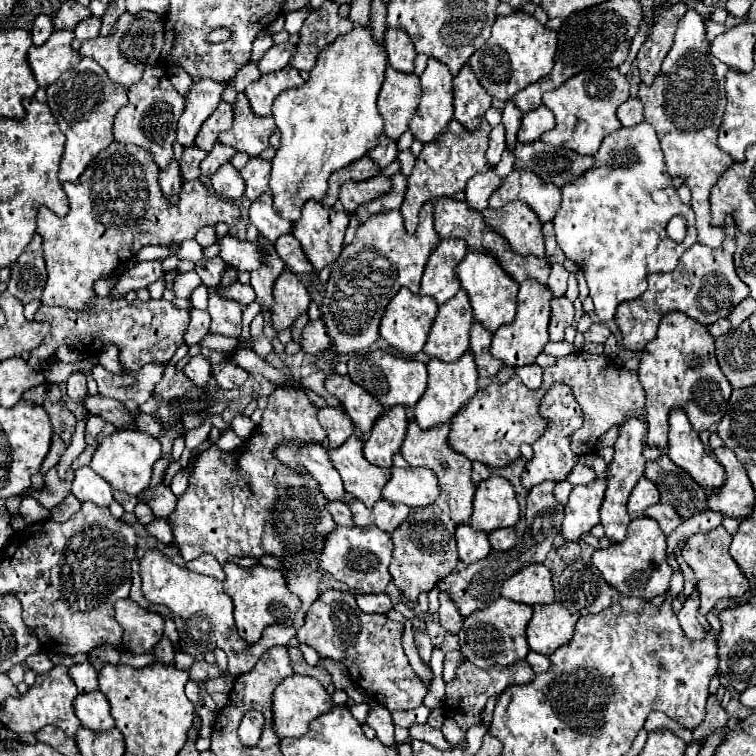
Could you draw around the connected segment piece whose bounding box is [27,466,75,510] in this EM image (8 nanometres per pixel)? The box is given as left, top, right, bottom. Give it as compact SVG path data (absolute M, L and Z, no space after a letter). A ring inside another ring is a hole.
M53 466L47 474L45 474L45 488L41 490L41 492L33 492L31 488L27 490L29 492L29 496L33 496L33 498L37 498L45 508L53 508L53 506L57 506L57 504L61 504L63 500L65 500L65 496L69 494L69 488L71 488L71 480L73 480L73 476L75 476L75 470L67 470L67 476L65 476L65 480L61 480L59 476L57 476L57 466Z

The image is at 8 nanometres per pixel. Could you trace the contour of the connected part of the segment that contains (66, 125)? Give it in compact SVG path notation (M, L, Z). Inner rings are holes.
M83 58L75 68L69 68L47 88L49 108L57 118L61 132L67 136L65 152L59 168L59 180L77 180L87 164L113 142L111 124L121 106L127 104L127 92L121 84L109 80L107 72L91 58Z

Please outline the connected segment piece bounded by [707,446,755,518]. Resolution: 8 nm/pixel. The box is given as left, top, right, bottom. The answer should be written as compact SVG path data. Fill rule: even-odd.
M725 446L713 450L713 454L725 468L725 484L717 494L707 498L707 506L713 512L721 512L731 518L745 518L755 502L755 490L745 472L745 466L735 458L733 450Z

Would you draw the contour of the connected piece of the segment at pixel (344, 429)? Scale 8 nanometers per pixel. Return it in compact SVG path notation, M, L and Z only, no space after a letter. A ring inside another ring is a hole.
M323 408L319 412L319 424L325 428L327 432L327 440L329 440L329 448L337 448L341 446L345 440L349 440L349 436L353 434L351 428L351 420L339 410L339 408Z

